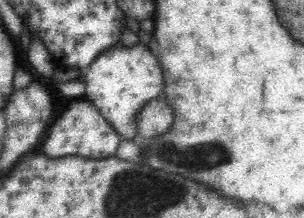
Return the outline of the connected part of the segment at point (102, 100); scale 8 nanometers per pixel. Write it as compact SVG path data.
M114 45L110 49L104 49L96 60L88 67L85 75L85 98L100 110L102 117L106 117L112 128L122 140L134 140L137 135L136 113L140 113L141 106L150 102L153 98L164 96L164 79L159 59L150 53L150 48L144 45L134 47L122 47Z

